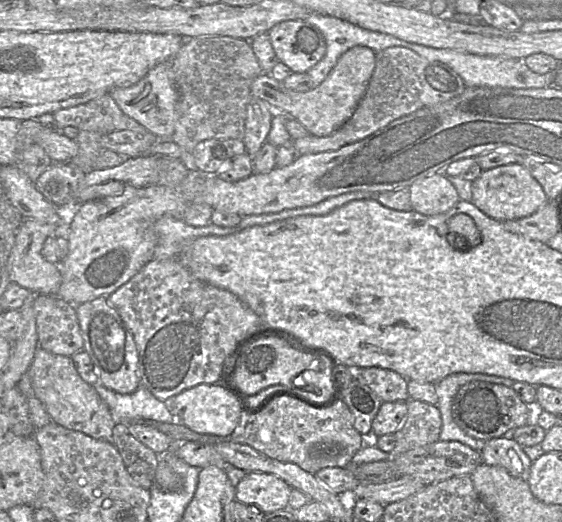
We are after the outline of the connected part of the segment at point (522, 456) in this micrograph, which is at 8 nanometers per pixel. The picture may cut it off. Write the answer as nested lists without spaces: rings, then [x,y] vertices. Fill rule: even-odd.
[[[505,437],[490,439],[480,452],[484,464],[503,467],[512,476],[528,480],[532,461],[515,440]]]

